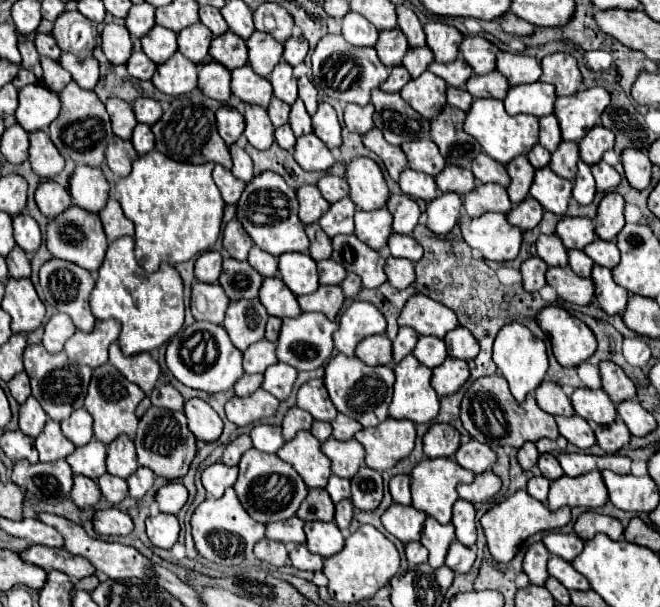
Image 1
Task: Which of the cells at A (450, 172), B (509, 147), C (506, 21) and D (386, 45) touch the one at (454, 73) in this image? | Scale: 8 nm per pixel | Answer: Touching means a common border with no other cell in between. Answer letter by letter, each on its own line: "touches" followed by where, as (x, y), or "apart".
A: apart
B: apart
C: apart
D: apart

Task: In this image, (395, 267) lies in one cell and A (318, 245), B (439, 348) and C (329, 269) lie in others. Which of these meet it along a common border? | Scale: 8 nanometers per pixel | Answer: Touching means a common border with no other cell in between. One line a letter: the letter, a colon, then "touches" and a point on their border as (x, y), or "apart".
A: apart
B: apart
C: apart

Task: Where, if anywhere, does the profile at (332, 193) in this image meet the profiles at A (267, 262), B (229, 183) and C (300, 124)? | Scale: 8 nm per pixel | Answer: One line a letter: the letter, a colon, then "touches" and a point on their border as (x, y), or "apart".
A: apart
B: apart
C: apart

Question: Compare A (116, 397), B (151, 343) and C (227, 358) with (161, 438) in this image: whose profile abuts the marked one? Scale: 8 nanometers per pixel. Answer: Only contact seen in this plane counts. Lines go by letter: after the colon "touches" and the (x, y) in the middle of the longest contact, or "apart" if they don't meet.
A: touches (136, 430)
B: apart
C: apart

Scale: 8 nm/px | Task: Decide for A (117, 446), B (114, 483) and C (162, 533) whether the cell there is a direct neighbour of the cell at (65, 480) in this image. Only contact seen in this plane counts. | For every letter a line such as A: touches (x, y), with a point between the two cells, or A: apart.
A: apart
B: apart
C: apart

